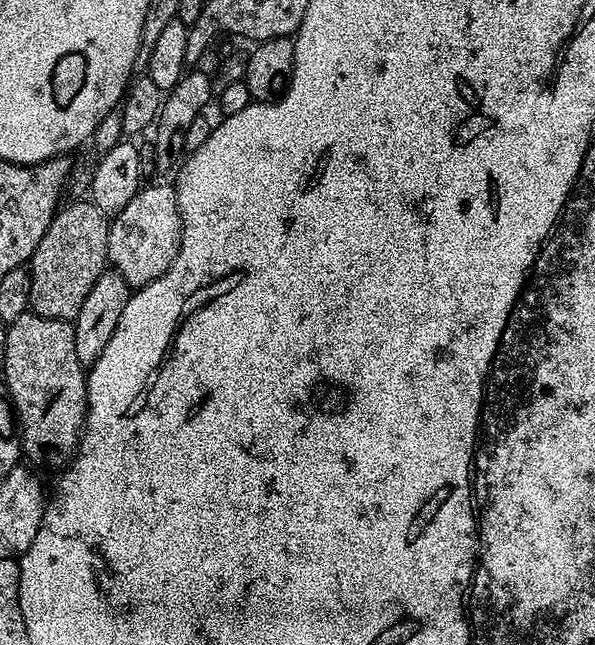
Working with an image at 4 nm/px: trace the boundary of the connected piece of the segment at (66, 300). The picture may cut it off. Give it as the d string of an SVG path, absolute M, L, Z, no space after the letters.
M87 199L80 200L77 204L65 203L53 216L46 234L42 234L42 242L34 250L30 261L30 298L28 303L31 311L42 318L55 320L75 321L78 310L82 310L82 302L86 302L86 294L90 294L94 282L109 267L108 262L108 225L109 217L96 204Z

